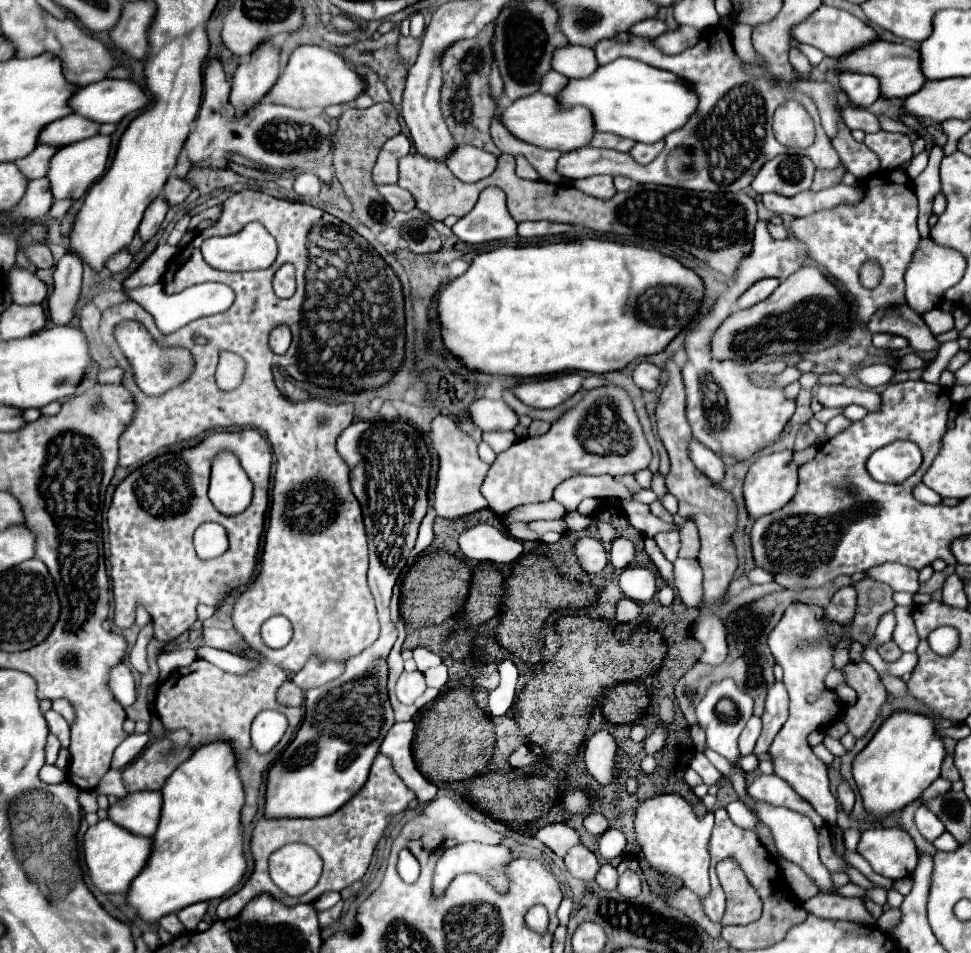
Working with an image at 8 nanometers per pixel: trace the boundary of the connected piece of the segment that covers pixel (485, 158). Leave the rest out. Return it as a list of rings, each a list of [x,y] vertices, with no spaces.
[[[459,144],[447,158],[447,168],[463,182],[479,182],[493,174],[497,158],[485,150],[473,148],[471,144]]]

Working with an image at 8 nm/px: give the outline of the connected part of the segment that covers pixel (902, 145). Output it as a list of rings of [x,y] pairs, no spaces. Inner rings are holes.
[[[875,132],[867,134],[865,140],[867,148],[871,148],[881,158],[881,168],[899,168],[903,162],[911,160],[913,148],[907,134],[893,134],[893,132]]]

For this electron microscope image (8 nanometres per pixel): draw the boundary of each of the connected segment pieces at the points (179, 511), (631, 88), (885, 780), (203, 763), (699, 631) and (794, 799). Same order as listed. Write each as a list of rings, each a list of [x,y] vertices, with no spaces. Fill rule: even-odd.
[[[239,430],[239,432],[217,432],[205,438],[199,446],[187,448],[175,454],[163,454],[149,464],[141,466],[133,474],[129,474],[115,490],[113,502],[107,512],[109,524],[109,544],[111,544],[111,580],[113,580],[113,594],[115,594],[115,624],[119,628],[130,628],[135,623],[136,608],[145,606],[151,614],[155,624],[155,638],[161,642],[175,640],[183,632],[187,632],[195,622],[195,608],[197,604],[219,606],[223,598],[245,586],[253,580],[259,542],[265,528],[265,512],[269,506],[269,478],[271,478],[272,453],[267,440],[257,430]],[[223,450],[233,452],[239,460],[243,470],[249,474],[253,482],[253,500],[251,506],[237,516],[225,516],[215,510],[207,496],[211,464],[215,456]],[[203,522],[217,522],[227,530],[229,536],[229,550],[225,556],[217,560],[199,560],[193,548],[193,534]]]
[[[617,58],[611,64],[599,66],[589,78],[569,80],[557,98],[565,108],[575,104],[589,108],[599,132],[613,132],[635,142],[663,140],[669,132],[683,128],[697,110],[697,92],[693,92],[691,84],[685,84],[685,80],[679,80],[679,76],[667,70],[647,66],[633,58]]]
[[[911,710],[893,712],[853,760],[853,778],[863,796],[865,810],[873,816],[883,816],[919,798],[939,778],[945,754],[945,744],[929,716]]]
[[[209,742],[185,760],[163,786],[161,822],[145,870],[133,880],[127,900],[147,922],[179,912],[199,900],[223,898],[247,872],[241,808],[245,788],[229,742]]]
[[[709,608],[701,610],[701,622],[697,622],[695,628],[695,638],[703,644],[705,652],[701,656],[701,662],[719,666],[725,662],[729,648],[727,648],[727,632],[725,632],[725,622],[713,616]]]
[[[761,774],[759,778],[755,778],[755,782],[747,788],[747,792],[751,794],[751,798],[761,800],[765,804],[771,806],[785,806],[789,810],[795,812],[803,812],[805,816],[809,816],[809,820],[815,824],[817,830],[825,828],[825,820],[811,808],[811,804],[807,800],[803,800],[783,778],[779,778],[777,774]]]

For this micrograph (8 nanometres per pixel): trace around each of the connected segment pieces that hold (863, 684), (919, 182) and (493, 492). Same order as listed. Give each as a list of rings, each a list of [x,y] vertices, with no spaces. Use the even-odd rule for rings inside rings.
[[[853,642],[849,648],[849,662],[843,668],[847,684],[857,692],[857,702],[843,710],[841,720],[855,738],[861,738],[873,726],[877,712],[887,698],[887,690],[879,682],[877,672],[863,660],[861,654],[863,646]]]
[[[935,146],[929,156],[929,164],[925,170],[913,181],[914,191],[918,199],[918,220],[917,227],[921,238],[930,237],[930,226],[928,224],[931,216],[931,206],[935,194],[941,190],[939,182],[939,164],[943,158],[943,148]]]
[[[607,384],[589,390],[589,394],[575,408],[567,410],[557,422],[551,424],[547,434],[519,440],[509,450],[497,454],[497,460],[491,464],[481,490],[485,492],[489,508],[497,514],[505,514],[523,505],[523,494],[527,494],[528,502],[545,502],[547,496],[551,500],[561,480],[575,474],[623,476],[647,468],[649,462],[651,448],[643,436],[629,394],[619,386]]]

